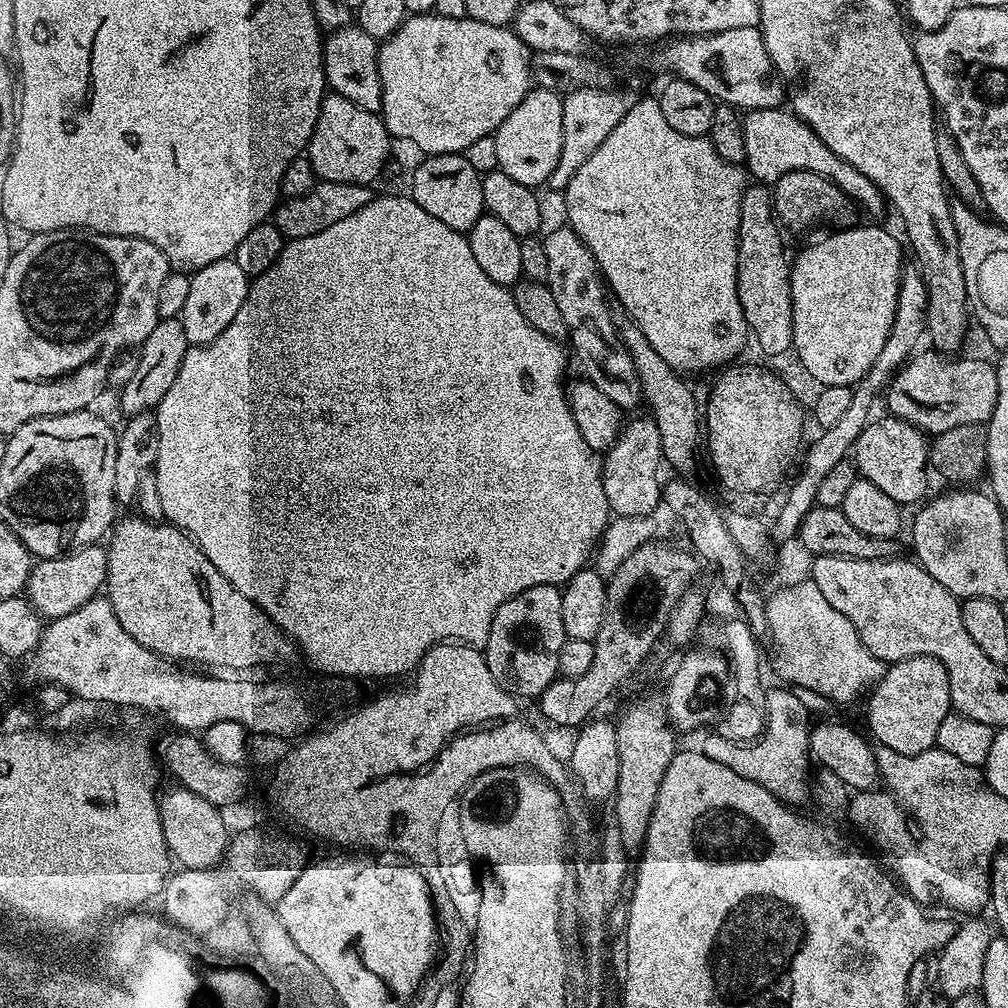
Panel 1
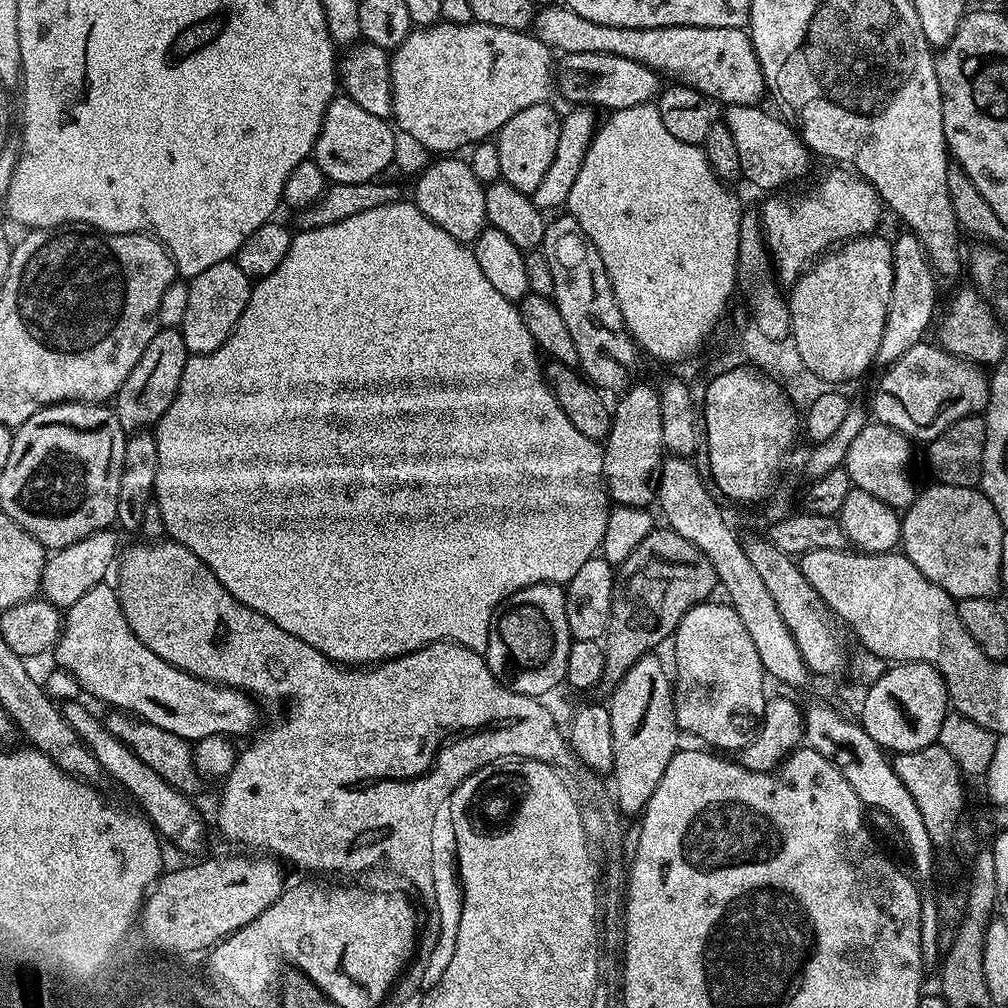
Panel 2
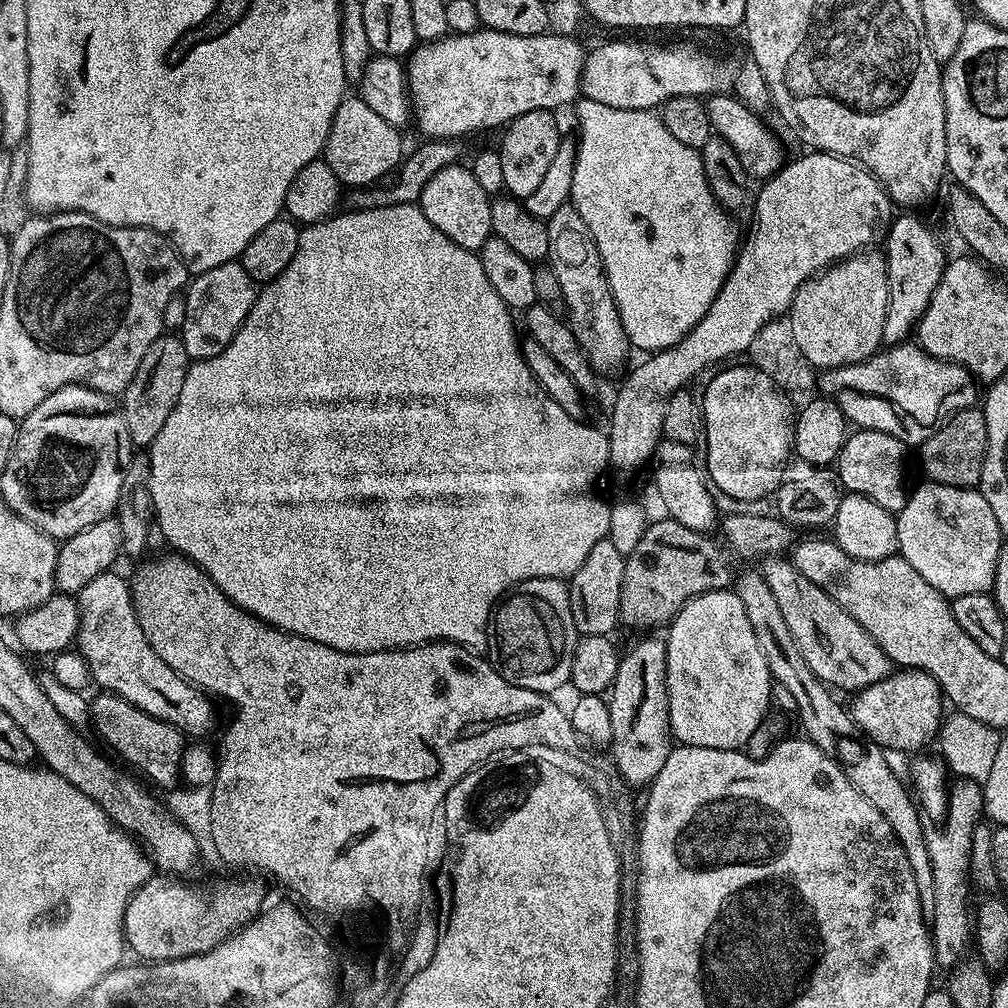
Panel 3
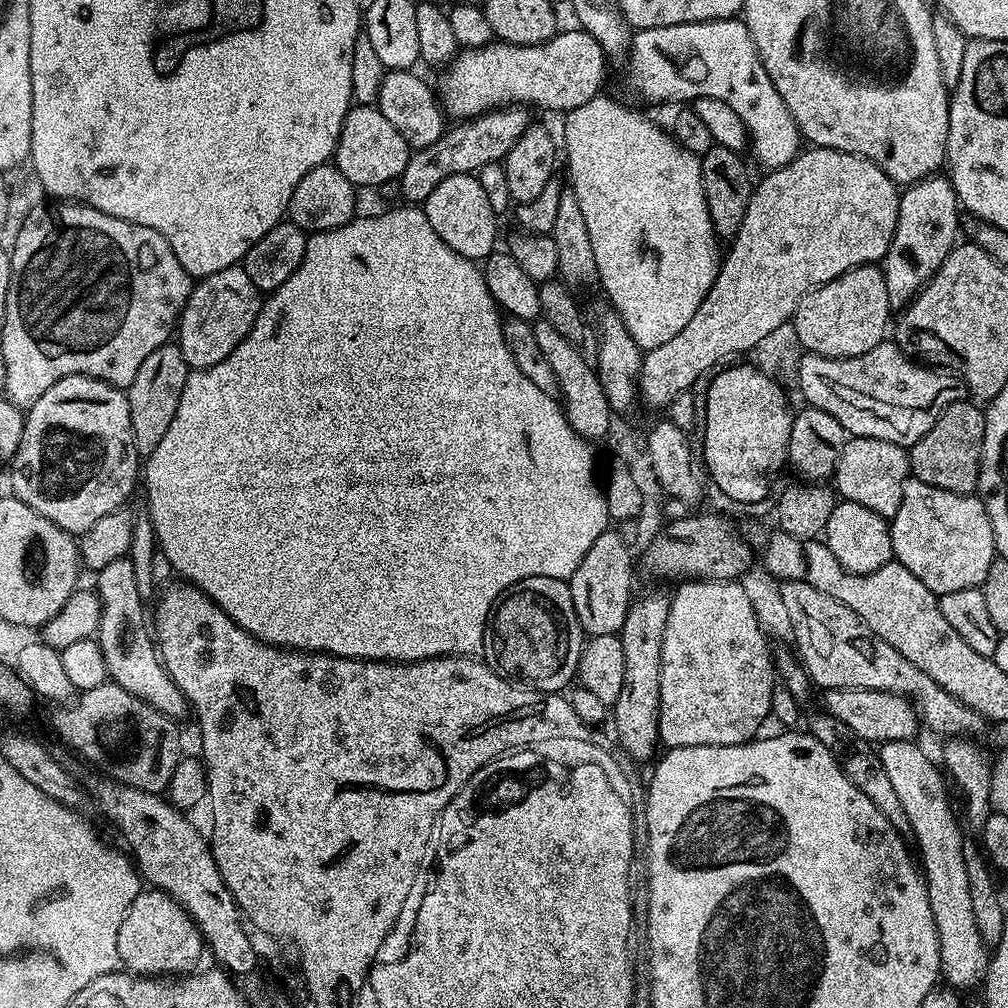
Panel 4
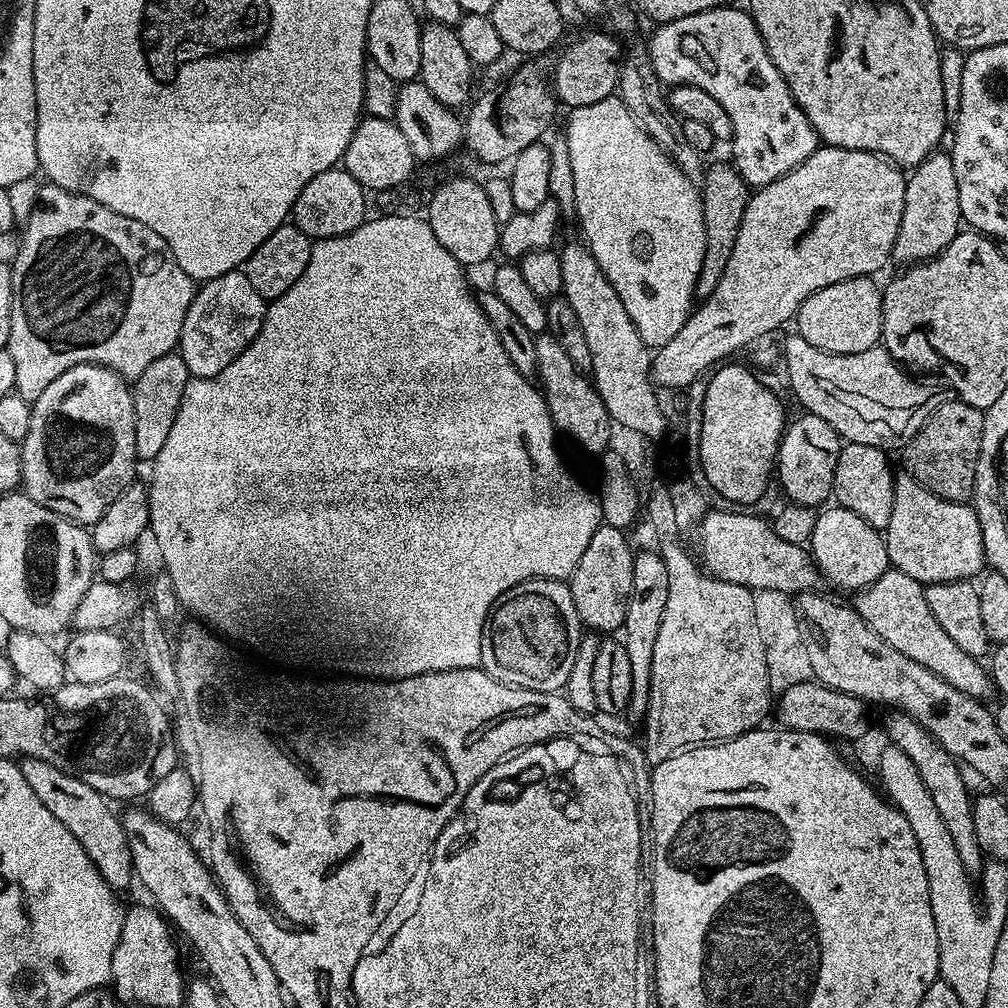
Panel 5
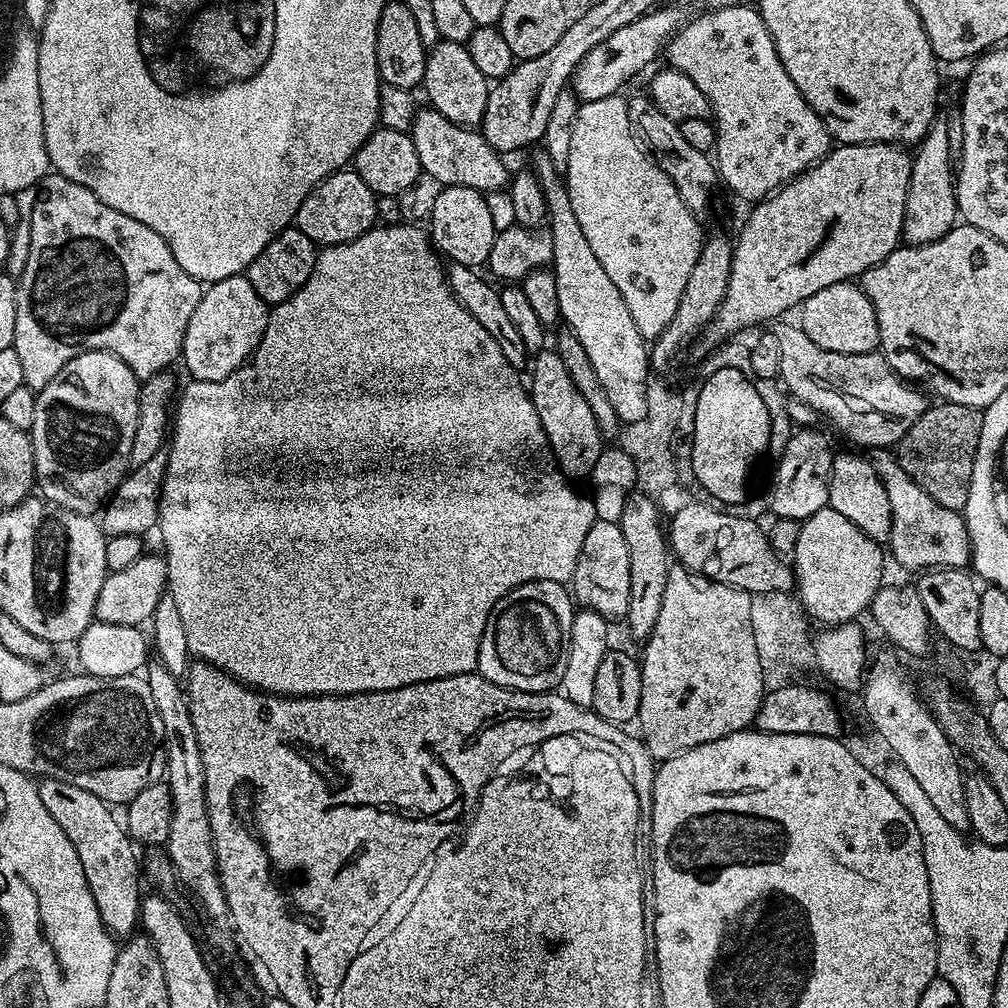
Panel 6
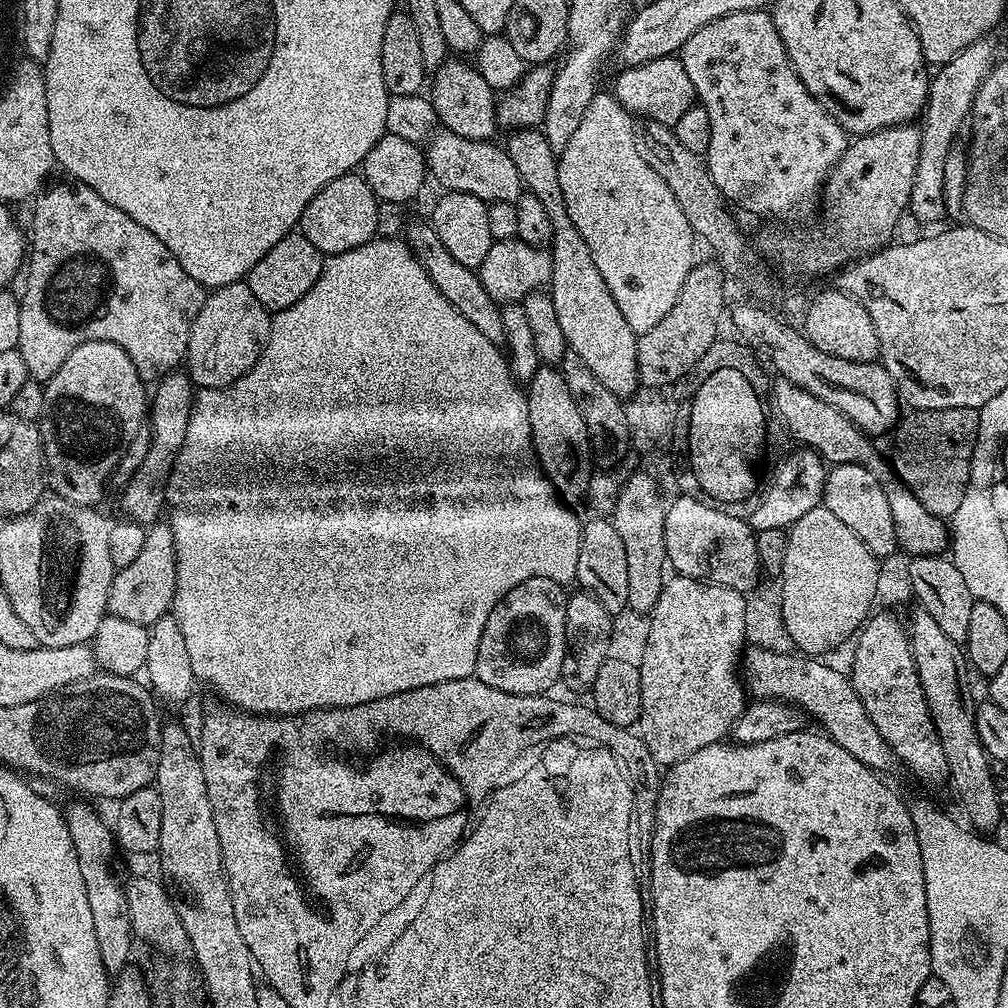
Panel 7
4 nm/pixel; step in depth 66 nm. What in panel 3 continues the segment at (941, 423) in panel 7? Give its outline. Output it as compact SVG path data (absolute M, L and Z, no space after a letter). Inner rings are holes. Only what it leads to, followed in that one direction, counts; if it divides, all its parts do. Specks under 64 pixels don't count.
M979 407L967 408L948 417L925 444L919 445L920 468L928 475L925 477L933 484L974 488L980 482L984 465L984 451L987 448L988 435L983 411Z

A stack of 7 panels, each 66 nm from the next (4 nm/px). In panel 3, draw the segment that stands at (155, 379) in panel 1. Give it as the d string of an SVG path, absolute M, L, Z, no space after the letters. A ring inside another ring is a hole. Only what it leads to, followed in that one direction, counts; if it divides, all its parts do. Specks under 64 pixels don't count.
M162 334L146 350L146 358L142 358L142 366L138 366L138 374L130 382L130 386L122 393L122 411L126 418L126 430L130 434L133 445L150 446L162 426L170 418L170 410L174 410L174 402L178 402L178 394L182 394L182 382L186 382L186 374L190 361L186 354L186 346L179 335Z

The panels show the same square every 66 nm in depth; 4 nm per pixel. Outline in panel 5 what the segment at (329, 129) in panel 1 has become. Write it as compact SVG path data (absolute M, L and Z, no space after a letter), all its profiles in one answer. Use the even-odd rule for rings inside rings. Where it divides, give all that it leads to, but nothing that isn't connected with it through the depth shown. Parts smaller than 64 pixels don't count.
M365 115L354 130L354 138L350 138L350 146L346 146L342 161L342 167L365 190L371 190L373 193L404 186L412 176L412 167L417 167L417 164L410 150L410 142L406 142L406 134L402 134L399 126L392 120L370 115Z

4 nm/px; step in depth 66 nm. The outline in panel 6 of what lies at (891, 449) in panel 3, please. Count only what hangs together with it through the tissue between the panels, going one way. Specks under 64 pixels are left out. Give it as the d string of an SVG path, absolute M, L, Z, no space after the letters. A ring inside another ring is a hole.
M852 452L833 455L832 473L828 483L828 507L838 510L838 514L850 518L862 534L866 534L874 543L887 545L892 538L892 511L890 498L886 498L886 486L878 478L871 459L867 455L855 456Z

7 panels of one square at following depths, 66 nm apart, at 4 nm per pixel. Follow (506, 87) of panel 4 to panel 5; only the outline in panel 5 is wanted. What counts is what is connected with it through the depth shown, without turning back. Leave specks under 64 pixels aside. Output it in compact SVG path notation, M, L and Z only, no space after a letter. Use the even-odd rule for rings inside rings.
M607 31L592 32L581 40L576 40L560 56L550 72L552 91L565 109L571 110L582 106L594 106L602 98L613 95L620 83L620 66L622 63L621 41Z

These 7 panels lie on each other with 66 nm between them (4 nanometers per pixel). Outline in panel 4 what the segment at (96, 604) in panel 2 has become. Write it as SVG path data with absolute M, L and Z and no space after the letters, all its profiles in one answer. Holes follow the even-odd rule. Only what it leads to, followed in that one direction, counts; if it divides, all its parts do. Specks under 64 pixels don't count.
M128 558L110 562L110 566L102 566L95 573L94 591L100 598L100 631L98 643L102 650L102 658L106 658L108 680L122 686L122 690L130 690L142 702L154 706L164 716L189 715L190 705L178 686L164 669L153 633L144 625L146 603L138 596L137 583L134 580L134 566Z

